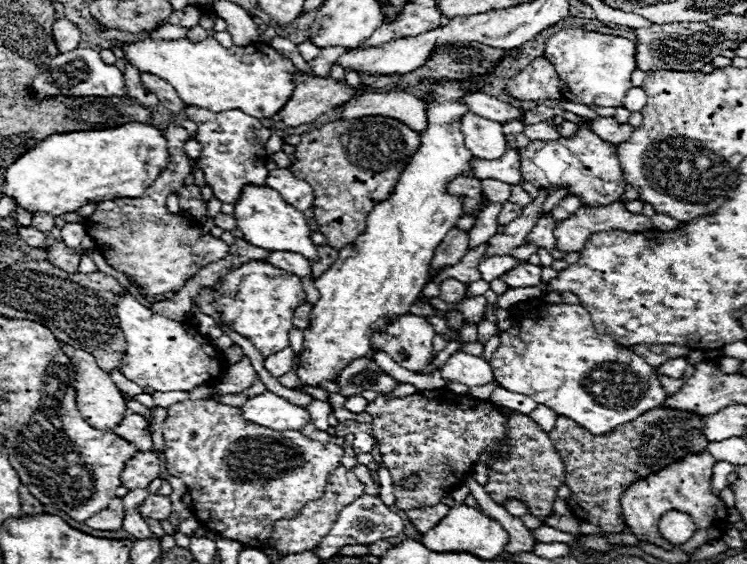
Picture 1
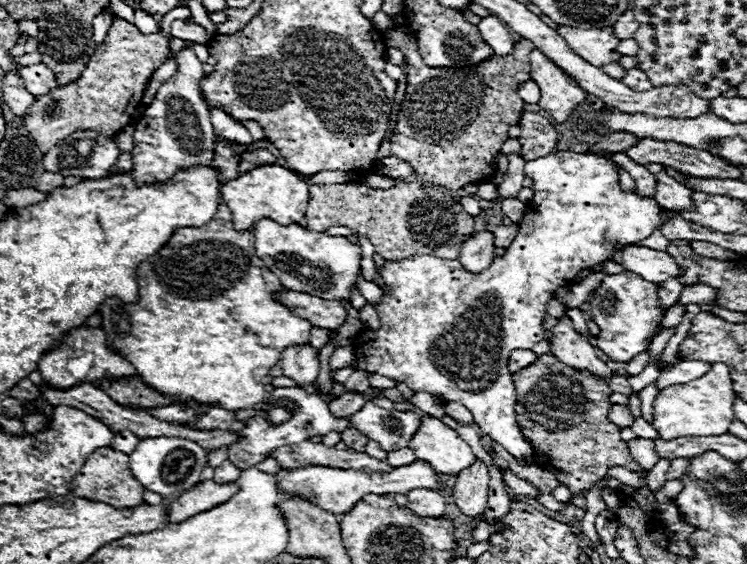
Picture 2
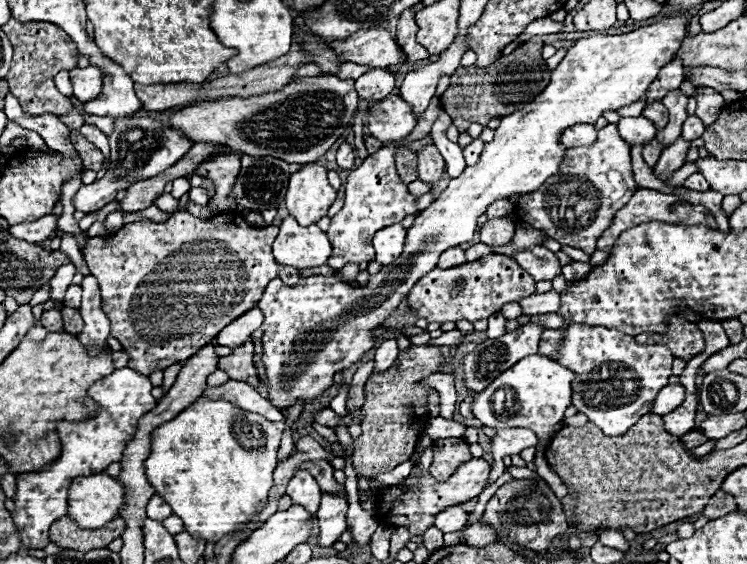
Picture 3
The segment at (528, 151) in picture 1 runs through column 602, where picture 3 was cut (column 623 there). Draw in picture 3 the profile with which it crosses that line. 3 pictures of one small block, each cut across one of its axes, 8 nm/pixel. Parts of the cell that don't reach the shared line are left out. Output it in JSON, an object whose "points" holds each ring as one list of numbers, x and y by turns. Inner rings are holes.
{"points":[[616,124,598,130,598,140,590,146,568,148,558,174,550,176,538,192,522,196,516,204,516,220,544,230,564,246,580,248,586,254,596,252,596,240,612,224,614,214,636,192,630,162,630,144,618,136]]}

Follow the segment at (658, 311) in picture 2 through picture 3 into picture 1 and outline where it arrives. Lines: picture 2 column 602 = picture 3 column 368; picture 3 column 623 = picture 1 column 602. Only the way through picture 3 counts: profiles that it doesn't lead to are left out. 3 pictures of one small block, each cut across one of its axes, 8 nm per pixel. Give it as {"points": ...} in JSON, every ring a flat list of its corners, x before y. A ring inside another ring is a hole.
{"points":[[576,28,560,30,550,36,544,56,554,64,560,76,560,90,564,100,586,106,622,106,622,98,632,88,630,74,636,70,634,48,636,44,628,38]]}

